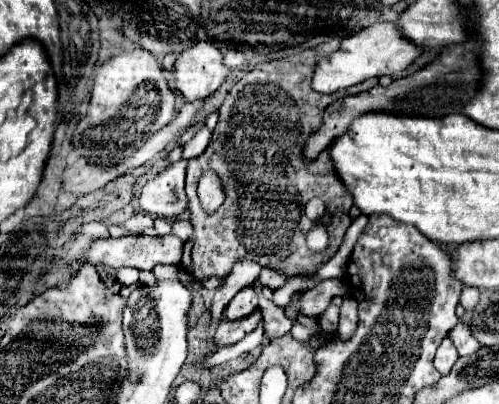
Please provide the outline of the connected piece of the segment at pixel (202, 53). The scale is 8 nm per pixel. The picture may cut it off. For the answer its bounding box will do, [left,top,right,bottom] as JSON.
[171,43,229,101]

